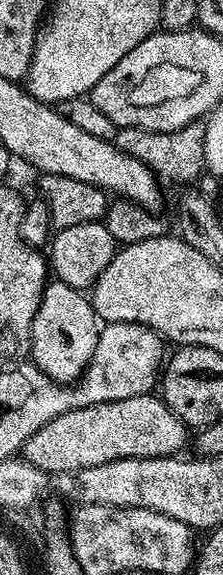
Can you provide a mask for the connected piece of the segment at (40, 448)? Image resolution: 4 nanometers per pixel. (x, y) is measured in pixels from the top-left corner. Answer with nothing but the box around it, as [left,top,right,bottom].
[20,393,187,475]

